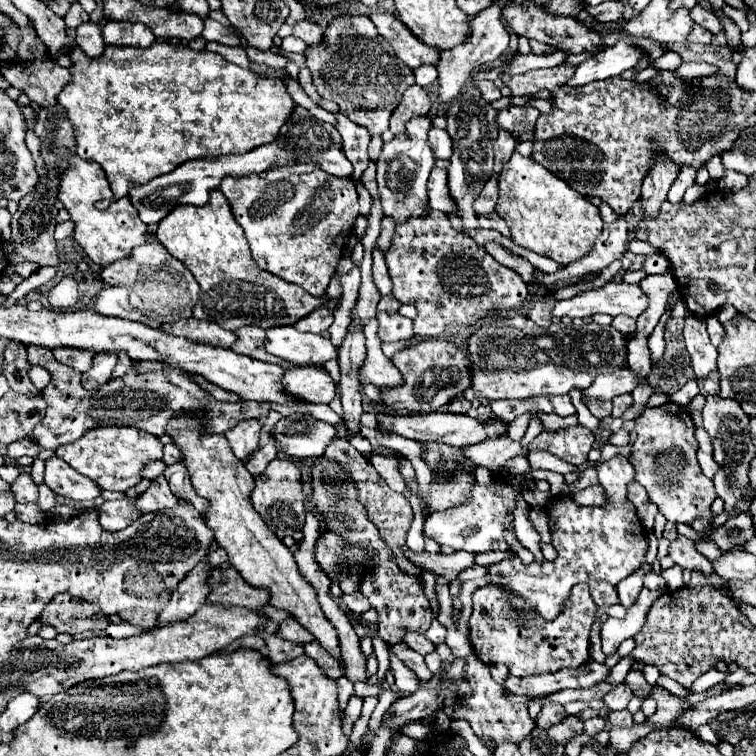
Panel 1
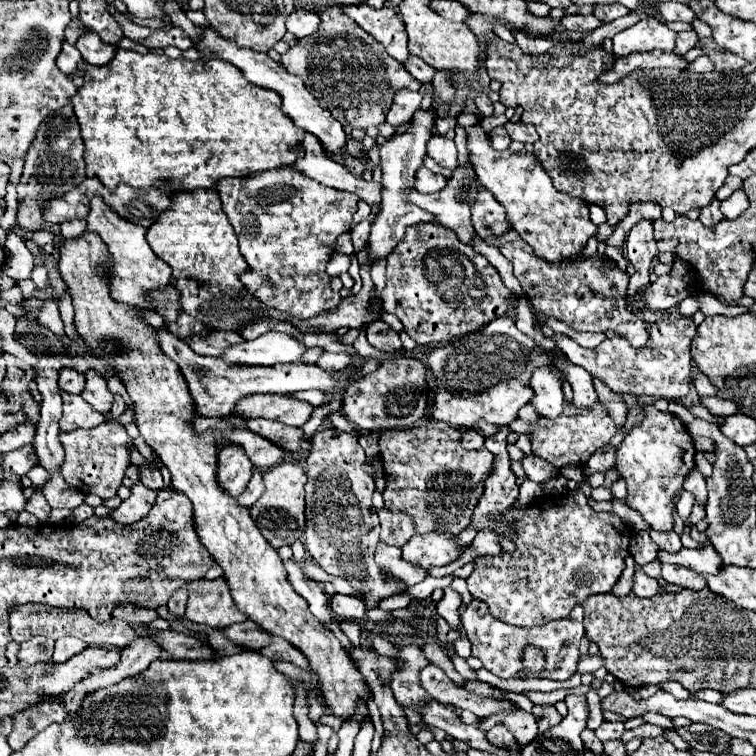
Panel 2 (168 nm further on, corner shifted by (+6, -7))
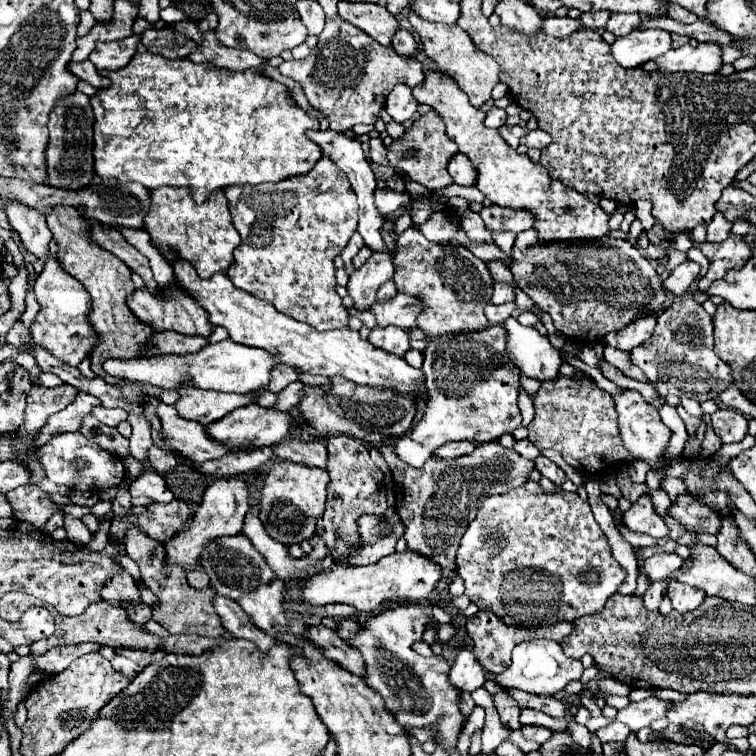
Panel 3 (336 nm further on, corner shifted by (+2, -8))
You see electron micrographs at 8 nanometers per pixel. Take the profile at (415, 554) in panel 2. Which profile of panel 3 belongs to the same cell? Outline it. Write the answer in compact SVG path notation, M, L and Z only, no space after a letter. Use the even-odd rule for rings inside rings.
M410 550L394 552L370 566L332 566L328 574L320 572L310 576L304 586L302 600L308 606L324 606L342 602L354 606L358 612L378 612L382 602L388 600L422 600L432 592L432 586L442 578L442 566L414 554Z

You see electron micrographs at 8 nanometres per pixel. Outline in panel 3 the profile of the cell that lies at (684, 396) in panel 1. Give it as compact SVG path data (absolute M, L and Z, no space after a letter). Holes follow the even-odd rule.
M716 410L712 414L712 428L722 436L724 444L740 442L748 434L748 418L736 410Z

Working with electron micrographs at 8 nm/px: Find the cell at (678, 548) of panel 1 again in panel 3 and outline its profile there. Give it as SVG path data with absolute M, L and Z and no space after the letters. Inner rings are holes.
M672 580L668 584L668 598L672 600L672 608L678 610L680 614L686 614L694 608L698 608L702 604L706 594L702 594L702 590L698 588L692 588L692 586L686 586L678 580Z

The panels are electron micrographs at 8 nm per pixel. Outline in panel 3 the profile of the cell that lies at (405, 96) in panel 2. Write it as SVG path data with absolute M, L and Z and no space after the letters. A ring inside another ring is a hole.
M404 84L394 86L386 100L386 112L392 116L394 122L404 122L414 116L418 108L418 100L412 96L412 90Z

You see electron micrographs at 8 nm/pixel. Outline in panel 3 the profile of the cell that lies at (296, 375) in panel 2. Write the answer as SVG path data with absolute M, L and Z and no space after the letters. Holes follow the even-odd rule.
M182 386L178 390L180 398L176 410L186 420L196 420L200 424L210 424L226 416L228 412L246 406L258 398L256 392L250 394L226 394L218 390L198 390L196 386Z

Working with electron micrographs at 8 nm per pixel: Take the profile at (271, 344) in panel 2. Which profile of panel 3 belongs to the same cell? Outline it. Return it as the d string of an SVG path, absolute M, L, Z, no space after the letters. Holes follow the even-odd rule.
M230 340L210 344L196 354L162 354L138 360L106 360L104 370L112 376L124 378L128 382L142 382L160 388L180 388L184 382L194 382L194 386L204 390L222 390L222 392L252 392L264 388L270 380L272 370L278 366L278 358L274 354L266 354L264 350L242 346Z

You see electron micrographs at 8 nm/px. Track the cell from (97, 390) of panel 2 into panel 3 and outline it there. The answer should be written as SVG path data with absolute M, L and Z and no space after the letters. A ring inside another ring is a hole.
M94 406L94 414L92 414L96 420L100 420L102 424L108 424L108 426L116 426L120 424L122 420L128 418L128 414L120 408L104 408L104 406Z

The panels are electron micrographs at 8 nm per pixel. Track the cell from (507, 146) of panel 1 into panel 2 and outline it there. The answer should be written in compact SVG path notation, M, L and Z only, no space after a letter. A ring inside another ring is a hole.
M496 127L496 129L492 129L492 131L490 131L490 141L492 141L494 149L498 149L498 151L508 149L508 145L512 143L512 139L510 139L510 135L506 133L504 127Z

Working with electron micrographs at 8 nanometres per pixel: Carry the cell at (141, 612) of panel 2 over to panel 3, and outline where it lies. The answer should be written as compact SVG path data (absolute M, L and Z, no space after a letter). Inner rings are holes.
M128 572L116 574L116 576L106 580L106 584L102 588L102 600L110 602L112 606L118 606L118 608L124 608L122 602L126 602L130 606L142 604L140 592L136 588L136 582Z

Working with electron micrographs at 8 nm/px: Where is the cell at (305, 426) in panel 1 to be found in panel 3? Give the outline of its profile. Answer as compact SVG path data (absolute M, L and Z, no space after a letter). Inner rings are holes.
M160 402L156 414L162 420L162 434L166 438L166 448L174 450L174 454L180 454L194 462L204 462L234 452L234 446L210 442L210 438L206 438L206 428L200 422L178 418L178 410L174 406Z

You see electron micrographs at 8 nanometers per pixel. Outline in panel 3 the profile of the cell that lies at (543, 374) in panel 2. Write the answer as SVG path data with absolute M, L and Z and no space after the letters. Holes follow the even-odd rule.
M508 318L502 324L508 330L506 350L522 374L538 380L540 384L554 382L554 378L560 376L562 358L548 338L540 336L534 328L522 326L516 318Z

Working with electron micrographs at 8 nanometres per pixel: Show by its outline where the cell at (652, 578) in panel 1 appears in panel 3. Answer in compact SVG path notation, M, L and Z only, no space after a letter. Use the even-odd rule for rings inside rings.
M652 582L652 584L648 586L648 590L644 592L644 606L646 606L648 610L658 610L658 604L660 604L664 592L666 592L666 590L664 590L662 582Z

